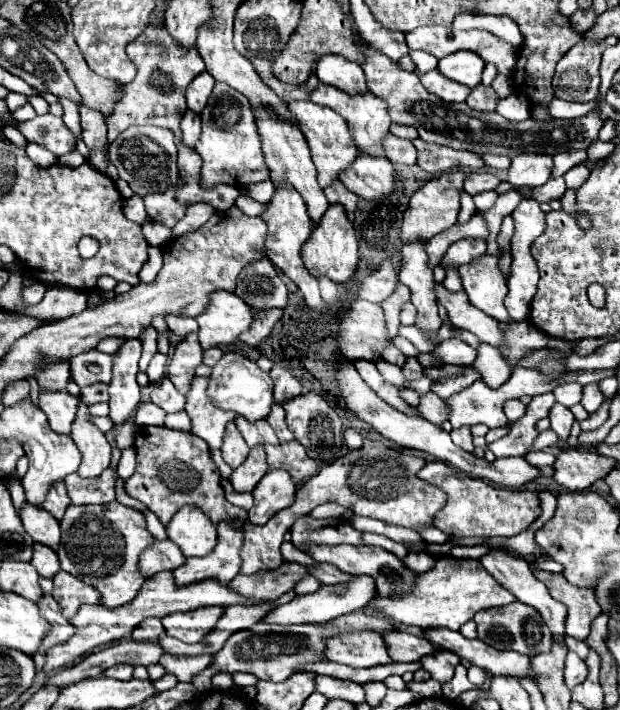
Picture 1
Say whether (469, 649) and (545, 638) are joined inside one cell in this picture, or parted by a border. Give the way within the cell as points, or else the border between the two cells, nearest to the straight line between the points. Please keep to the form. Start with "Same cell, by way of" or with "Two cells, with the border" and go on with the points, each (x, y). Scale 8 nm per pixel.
Two cells, with the border (476, 638), (498, 650), (506, 649), (521, 652), (531, 659)

